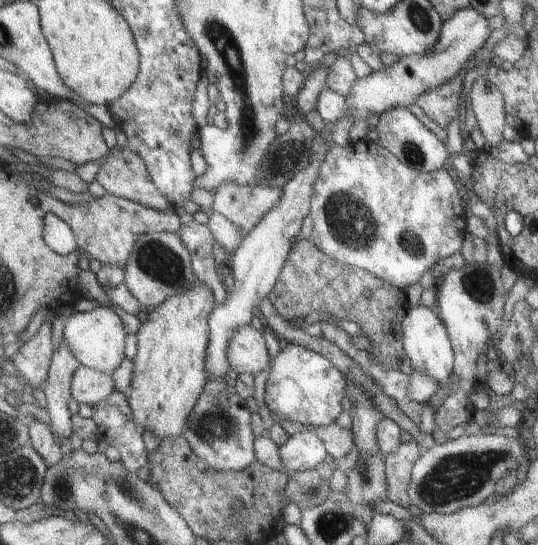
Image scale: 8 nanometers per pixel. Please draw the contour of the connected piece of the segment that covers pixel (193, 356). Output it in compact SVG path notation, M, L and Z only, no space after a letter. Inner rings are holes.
M198 279L190 281L183 292L172 295L158 308L150 309L149 319L142 323L138 336L138 351L135 357L135 379L128 400L134 421L143 430L152 431L160 440L179 437L185 432L189 417L197 401L208 386L205 373L205 356L209 346L209 314L215 307L215 295L209 283Z

